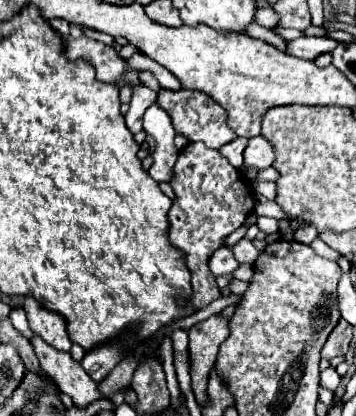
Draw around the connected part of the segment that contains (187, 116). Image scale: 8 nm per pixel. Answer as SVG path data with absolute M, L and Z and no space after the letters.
M162 90L162 92L158 92L158 102L170 114L176 132L186 136L192 142L204 142L206 146L218 150L222 144L232 142L236 138L236 134L226 124L226 110L204 92L198 92L198 90L176 90L176 92Z

